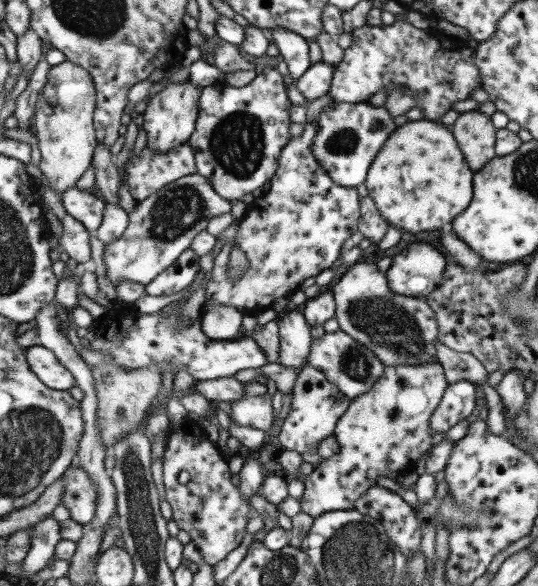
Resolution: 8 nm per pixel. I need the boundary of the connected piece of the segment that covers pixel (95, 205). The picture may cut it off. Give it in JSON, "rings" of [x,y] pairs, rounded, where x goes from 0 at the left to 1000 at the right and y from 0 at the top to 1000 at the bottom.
{"rings":[[[139,319],[121,328],[115,340],[128,367],[145,374],[158,387],[182,391],[193,379],[201,346],[180,329],[171,331]]]}

